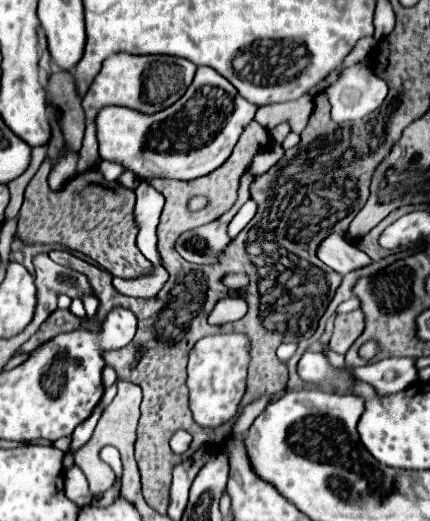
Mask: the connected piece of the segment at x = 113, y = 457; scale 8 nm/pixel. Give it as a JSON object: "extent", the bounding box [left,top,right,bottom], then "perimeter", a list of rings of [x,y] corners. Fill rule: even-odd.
{"extent":[100,445,122,479],"perimeter":[[[112,445],[102,447],[100,449],[100,459],[112,467],[112,471],[116,473],[116,479],[122,477],[122,463],[120,463],[120,453],[116,451],[116,447],[112,447]]]}

